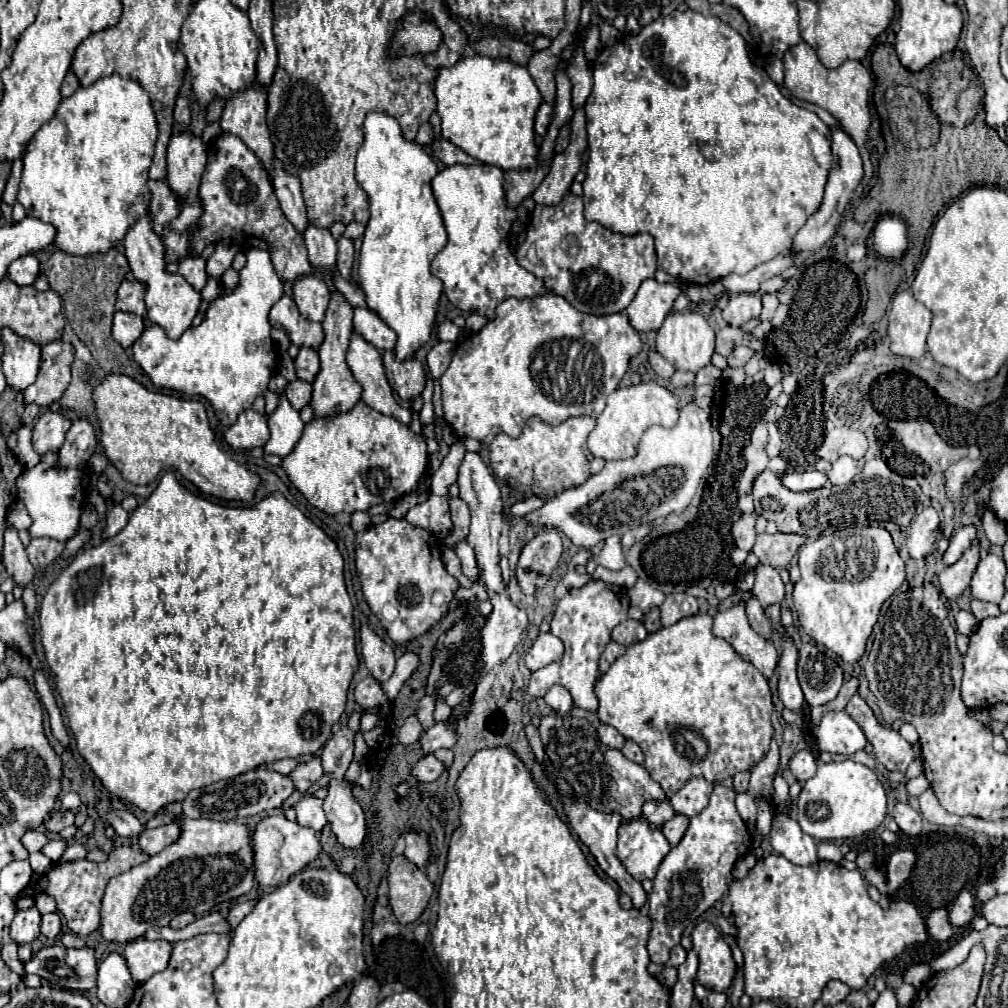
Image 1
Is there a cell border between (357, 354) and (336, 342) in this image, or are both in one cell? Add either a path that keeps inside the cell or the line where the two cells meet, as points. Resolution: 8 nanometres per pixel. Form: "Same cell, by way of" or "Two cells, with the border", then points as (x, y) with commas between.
Two cells, with the border (353, 330), (349, 347), (347, 347), (347, 353), (345, 353), (345, 361), (348, 363), (354, 378), (360, 383), (363, 390), (362, 399)

